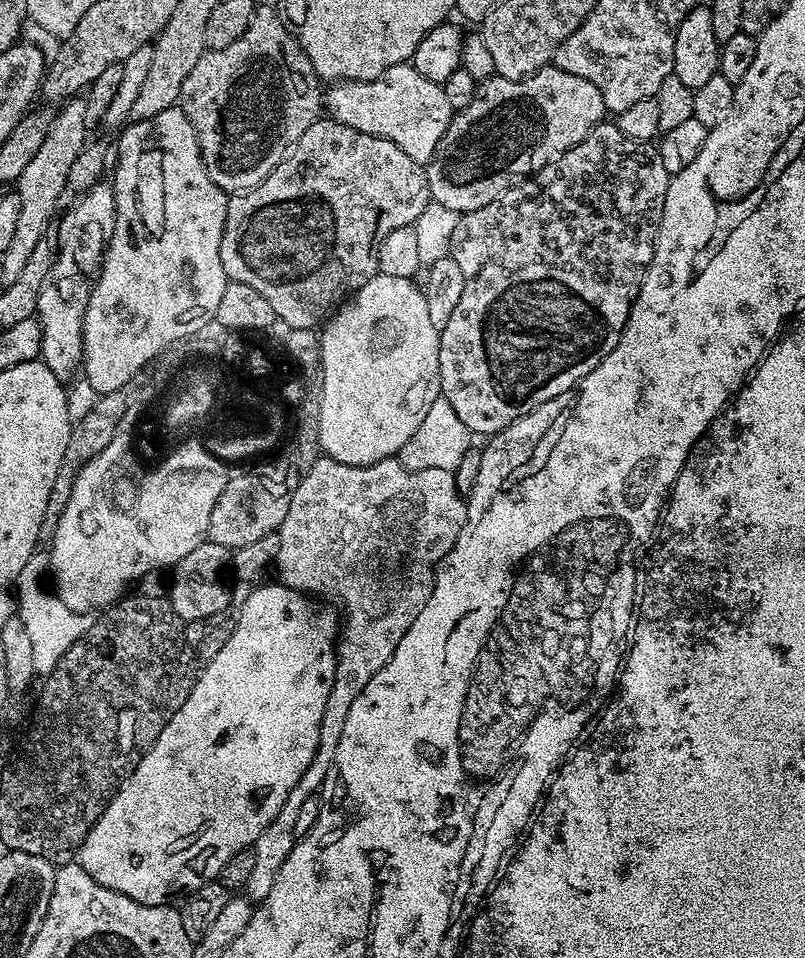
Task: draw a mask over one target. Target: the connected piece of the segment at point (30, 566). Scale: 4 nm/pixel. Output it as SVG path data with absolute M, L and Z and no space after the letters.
M36 551L22 566L22 574L16 579L14 585L14 600L18 605L18 618L30 637L34 653L34 670L37 677L43 678L54 670L54 666L86 634L90 623L89 617L84 614L77 614L74 610L67 608L55 591L44 589L44 576L46 580L46 556L43 551Z

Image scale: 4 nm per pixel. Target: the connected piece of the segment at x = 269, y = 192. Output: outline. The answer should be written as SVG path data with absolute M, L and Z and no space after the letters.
M321 118L314 121L310 130L306 130L306 134L302 134L302 138L298 138L298 142L285 156L283 162L267 178L258 182L258 186L248 189L247 192L229 195L226 222L222 230L222 250L220 251L224 273L228 275L229 281L246 282L246 286L258 290L258 294L262 294L262 298L266 298L266 302L270 302L277 321L281 325L284 323L285 329L315 329L327 321L337 306L345 303L358 289L366 286L366 282L370 282L370 278L374 278L379 273L378 250L382 238L386 238L386 234L398 230L398 226L415 225L418 214L422 214L422 210L426 210L429 202L428 173L425 165L414 162L414 158L410 158L410 154L406 154L406 150L402 150L402 146L394 146L394 142L381 136L362 134L362 130L354 130L350 126L339 124L337 120Z

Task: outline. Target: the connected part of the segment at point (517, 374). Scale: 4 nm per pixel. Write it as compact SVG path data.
M601 122L588 137L578 142L578 146L566 150L566 154L529 176L516 188L506 190L494 202L478 210L461 215L458 227L454 229L454 238L450 238L450 255L454 262L458 262L462 278L466 278L466 286L462 288L462 299L458 301L450 322L440 329L438 366L442 399L454 406L458 418L466 422L469 433L481 432L484 438L495 436L518 418L550 402L550 398L558 398L558 394L570 390L582 378L586 378L586 374L590 374L590 370L594 370L594 366L598 366L598 362L602 362L602 358L606 358L614 346L618 346L632 303L640 293L644 274L652 261L669 179L655 143L634 142L634 138L626 138L626 134L618 130L615 122Z

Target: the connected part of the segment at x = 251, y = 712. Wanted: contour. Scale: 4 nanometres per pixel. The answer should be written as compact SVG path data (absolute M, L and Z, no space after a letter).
M271 582L271 583L272 583L272 584L264 584L264 583L261 583L261 584L260 584L260 585L259 585L259 586L256 586L256 587L260 587L260 586L261 586L261 588L256 588L256 589L254 589L254 590L253 590L253 592L252 592L252 593L250 593L250 594L249 594L249 596L248 596L248 597L246 597L246 598L245 598L245 600L244 600L244 601L242 601L242 602L241 602L241 604L240 604L240 617L238 617L238 616L236 616L236 617L235 617L235 620L234 620L234 621L235 621L235 624L234 624L234 626L233 626L233 633L232 633L232 634L230 634L230 638L229 638L229 639L227 639L227 641L226 641L226 646L222 646L222 650L218 650L218 654L214 654L214 658L213 658L213 659L212 659L212 660L210 660L210 661L207 661L207 663L205 663L205 664L204 664L204 665L203 665L203 667L204 667L204 669L202 669L202 670L201 670L201 672L200 672L200 669L199 669L199 672L198 672L198 675L197 675L197 676L196 676L196 677L195 677L195 680L194 680L194 683L193 683L193 685L192 685L192 689L191 689L191 690L190 690L190 694L189 694L189 695L188 695L188 697L187 697L187 698L186 698L186 702L182 702L182 706L181 706L181 707L180 707L180 709L178 709L178 711L176 711L176 713L175 713L175 714L174 714L174 718L170 718L170 722L166 722L166 726L165 726L165 727L164 727L164 729L163 729L163 730L162 730L162 734L158 734L158 738L157 738L157 739L156 739L156 741L155 741L155 742L154 742L154 746L150 746L150 750L149 750L149 751L148 751L148 753L146 753L146 754L145 754L145 756L144 756L144 757L142 757L142 759L141 759L141 760L140 760L140 761L139 761L139 762L138 762L138 766L137 766L137 767L136 767L136 768L135 768L135 770L134 770L134 771L133 771L133 772L132 772L132 773L130 773L130 775L129 775L129 776L127 776L127 778L125 778L125 780L124 780L124 783L123 783L123 784L121 784L121 785L120 785L120 789L118 789L118 790L117 790L117 791L116 791L116 792L115 792L115 793L114 793L114 795L112 795L112 800L111 800L111 802L110 802L110 803L108 803L108 805L107 805L107 806L106 806L106 810L105 810L105 811L104 811L104 812L103 812L103 813L102 813L102 814L101 814L101 815L100 815L100 817L99 817L99 818L98 818L98 822L94 822L94 826L93 826L93 827L92 827L92 828L91 828L91 830L89 830L89 831L88 831L88 833L87 833L87 834L86 834L86 838L85 838L85 839L84 839L84 841L83 841L83 842L82 842L82 846L81 846L81 847L80 847L80 851L79 851L79 853L78 853L78 862L79 862L79 863L80 863L80 864L81 864L81 866L83 866L83 868L84 868L84 869L85 869L85 870L86 870L86 874L90 874L90 878L94 878L94 882L98 882L98 883L99 883L99 884L101 884L101 885L102 885L102 886L106 886L106 887L107 887L107 888L109 888L109 889L110 889L110 890L118 890L118 891L119 891L119 892L121 892L121 893L122 893L122 894L126 894L126 898L134 898L134 902L142 902L142 903L143 903L143 904L145 904L145 905L146 905L146 906L158 906L158 905L159 905L159 904L168 904L168 903L169 903L169 901L171 901L171 899L170 899L170 898L171 898L171 896L176 896L176 895L178 895L178 896L177 896L177 897L179 897L179 896L180 896L180 895L181 895L181 894L187 894L187 893L190 893L190 892L193 892L193 891L194 891L194 890L198 890L198 889L199 889L199 888L200 888L200 887L201 887L201 886L203 886L203 885L204 885L204 884L210 884L210 883L213 883L213 881L215 881L215 880L216 880L216 879L217 879L217 877L219 877L219 875L220 875L220 871L221 871L221 870L222 870L222 866L226 866L226 862L230 862L230 858L234 858L234 854L238 854L238 853L239 853L239 852L240 852L240 851L242 851L242 849L244 849L244 848L251 848L251 847L252 847L252 845L253 845L253 844L255 844L255 843L256 843L256 839L257 839L257 838L258 838L258 834L262 834L262 830L266 830L266 826L270 826L270 822L271 822L271 821L272 821L272 819L273 819L273 818L275 818L275 816L276 816L276 815L277 815L277 814L278 814L278 810L282 810L282 802L286 802L286 794L290 794L290 790L294 790L294 785L295 785L295 784L297 784L297 782L298 782L298 778L302 778L302 774L306 774L306 766L310 766L310 762L314 762L314 754L315 754L315 753L316 753L316 751L317 751L317 750L318 750L318 734L319 734L319 733L320 733L320 727L321 727L321 726L322 726L322 714L323 714L323 712L325 712L325 711L326 711L326 698L330 698L330 686L334 686L334 670L335 670L335 669L336 669L336 641L337 641L337 639L338 639L338 637L339 637L339 635L340 635L340 630L341 630L341 627L342 627L342 616L341 616L341 613L340 613L340 612L339 612L339 611L338 611L338 608L337 608L337 605L336 605L336 604L335 604L335 603L332 603L332 602L321 602L321 601L320 601L320 600L319 600L319 599L317 599L317 597L315 597L315 596L313 596L313 595L311 595L311 594L309 594L309 593L307 593L307 592L299 592L299 591L298 591L298 590L297 590L297 588L287 588L287 587L286 587L286 585L284 585L284 584L282 584L282 583L279 583L279 582Z

